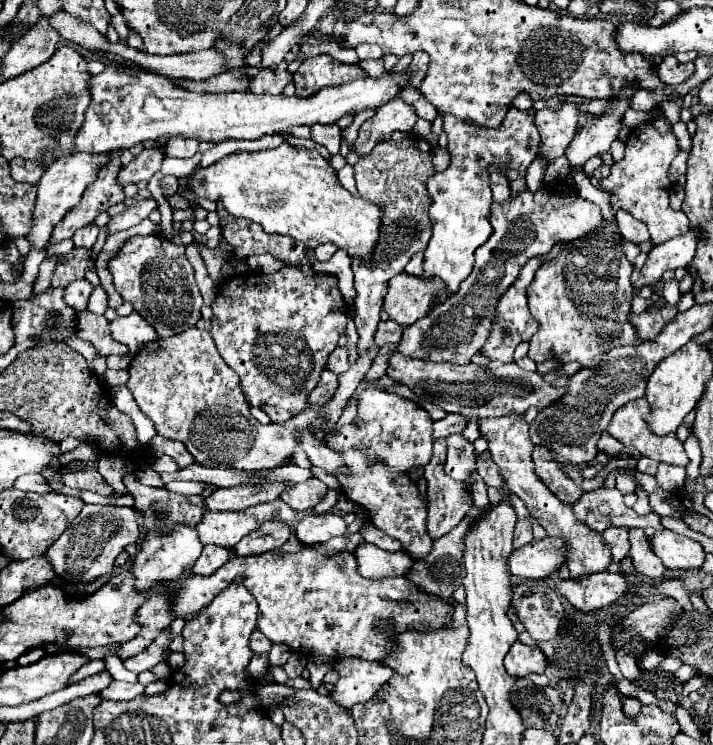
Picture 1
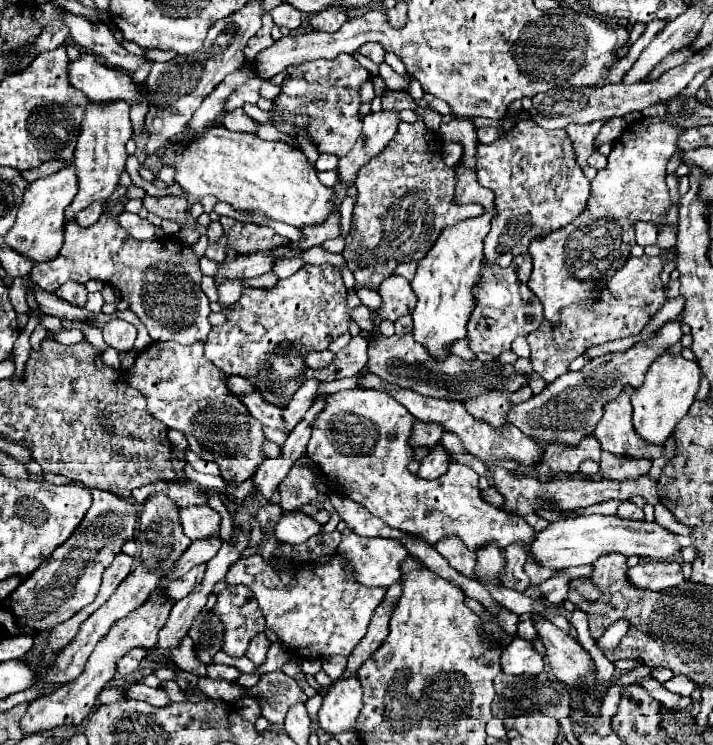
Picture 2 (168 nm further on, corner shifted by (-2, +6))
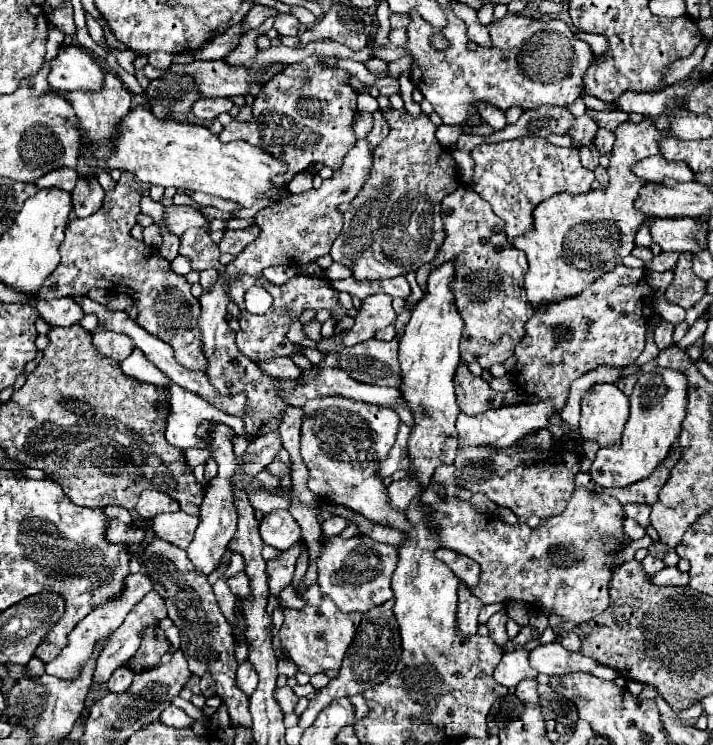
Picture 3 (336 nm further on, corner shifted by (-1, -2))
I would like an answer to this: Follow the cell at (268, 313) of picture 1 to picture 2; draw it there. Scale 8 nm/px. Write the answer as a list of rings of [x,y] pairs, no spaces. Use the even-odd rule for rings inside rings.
[[[306,264],[294,276],[286,280],[278,280],[274,288],[246,288],[236,304],[226,310],[228,322],[210,330],[208,340],[204,344],[204,356],[222,368],[226,374],[240,374],[256,382],[254,374],[258,370],[268,368],[272,372],[272,380],[288,380],[302,378],[304,372],[304,354],[308,350],[326,350],[328,344],[340,334],[348,332],[348,316],[346,316],[346,286],[342,282],[342,274],[338,268],[330,264],[314,266]]]

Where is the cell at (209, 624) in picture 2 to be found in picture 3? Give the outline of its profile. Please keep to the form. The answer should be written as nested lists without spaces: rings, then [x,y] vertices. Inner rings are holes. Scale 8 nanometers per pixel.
[[[153,536],[145,552],[141,554],[141,566],[153,582],[153,590],[167,602],[169,618],[179,628],[181,650],[185,654],[191,674],[211,674],[217,682],[217,696],[221,696],[229,708],[231,722],[235,726],[249,728],[249,696],[245,696],[245,692],[241,692],[235,682],[235,672],[239,666],[233,656],[235,640],[231,634],[231,626],[221,614],[215,594],[207,584],[207,576],[193,572],[193,564],[189,562],[185,550],[177,548],[175,544],[169,544],[167,540],[161,540],[159,536]]]

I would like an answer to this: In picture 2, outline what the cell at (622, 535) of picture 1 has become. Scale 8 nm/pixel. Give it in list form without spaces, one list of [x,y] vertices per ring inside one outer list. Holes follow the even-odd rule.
[[[622,502],[616,514],[618,514],[620,518],[628,518],[628,520],[642,520],[642,518],[644,518],[642,508],[638,508],[634,502]]]

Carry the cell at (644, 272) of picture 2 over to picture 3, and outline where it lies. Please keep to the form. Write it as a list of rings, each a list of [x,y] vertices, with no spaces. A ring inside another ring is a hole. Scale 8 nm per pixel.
[[[619,264],[613,272],[607,272],[597,282],[593,282],[581,296],[573,296],[573,300],[563,300],[561,304],[553,304],[549,312],[535,312],[533,318],[525,324],[527,334],[515,346],[517,370],[515,380],[521,390],[527,394],[535,394],[541,400],[553,400],[553,404],[565,404],[567,390],[571,382],[585,372],[597,368],[599,364],[609,366],[629,366],[637,360],[637,356],[645,348],[647,322],[653,316],[653,288],[645,282],[645,268],[627,268]]]

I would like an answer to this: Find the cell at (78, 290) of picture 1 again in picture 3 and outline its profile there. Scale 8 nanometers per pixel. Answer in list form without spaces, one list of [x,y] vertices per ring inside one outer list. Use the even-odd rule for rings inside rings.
[[[71,296],[57,298],[57,300],[39,300],[37,302],[37,312],[49,326],[79,324],[79,320],[85,314],[83,308]]]

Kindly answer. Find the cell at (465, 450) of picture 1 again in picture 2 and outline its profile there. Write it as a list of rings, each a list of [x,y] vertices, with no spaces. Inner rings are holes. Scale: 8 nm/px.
[[[438,446],[420,462],[416,476],[424,478],[424,480],[440,478],[448,470],[448,462],[450,462],[450,454],[442,446]]]

